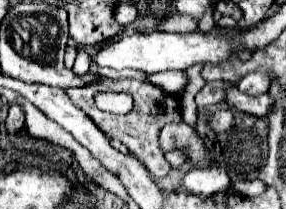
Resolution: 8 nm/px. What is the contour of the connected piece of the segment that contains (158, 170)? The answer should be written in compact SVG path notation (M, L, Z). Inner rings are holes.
M102 78L97 84L91 84L91 86L83 86L83 88L71 88L67 90L67 96L73 100L75 106L79 106L101 130L107 138L117 138L121 140L129 152L139 158L141 164L145 164L145 168L149 170L149 174L153 178L163 178L169 174L171 170L171 164L165 160L163 156L163 150L159 148L159 130L167 124L167 122L181 122L183 116L181 116L181 102L179 98L171 96L171 94L165 94L163 90L159 90L157 86L151 86L148 82L139 82L135 79L119 79L112 80L108 78ZM97 92L124 92L131 94L133 98L133 110L127 114L127 116L115 116L115 114L109 114L109 112L101 112L97 106L95 106L95 94Z

